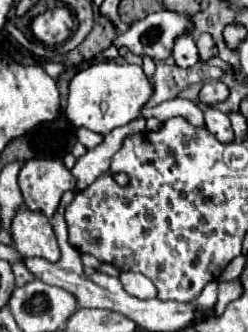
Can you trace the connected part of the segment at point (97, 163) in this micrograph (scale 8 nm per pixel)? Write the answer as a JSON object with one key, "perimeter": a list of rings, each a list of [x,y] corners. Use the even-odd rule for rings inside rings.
{"perimeter":[[[136,118],[122,128],[114,128],[114,132],[108,132],[104,136],[102,144],[98,144],[94,150],[88,150],[84,156],[80,156],[72,168],[72,174],[76,178],[74,192],[78,194],[86,190],[98,176],[108,174],[110,160],[122,146],[122,140],[136,132],[144,132],[144,118]]]}

